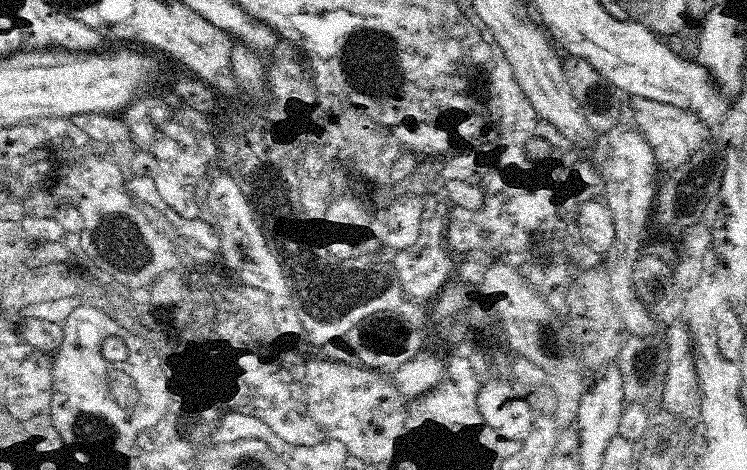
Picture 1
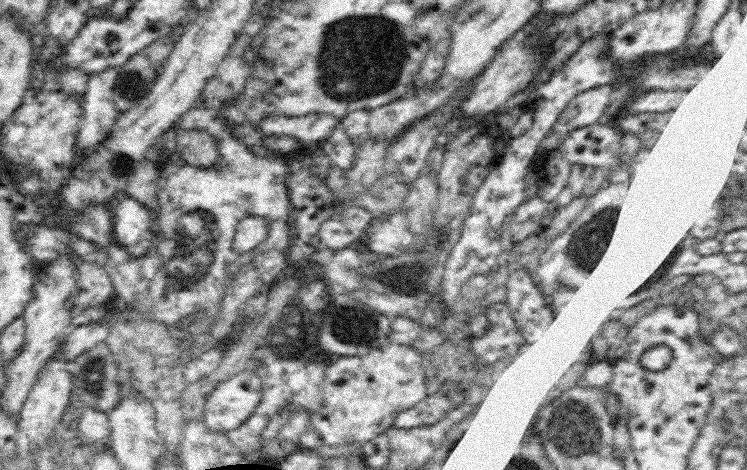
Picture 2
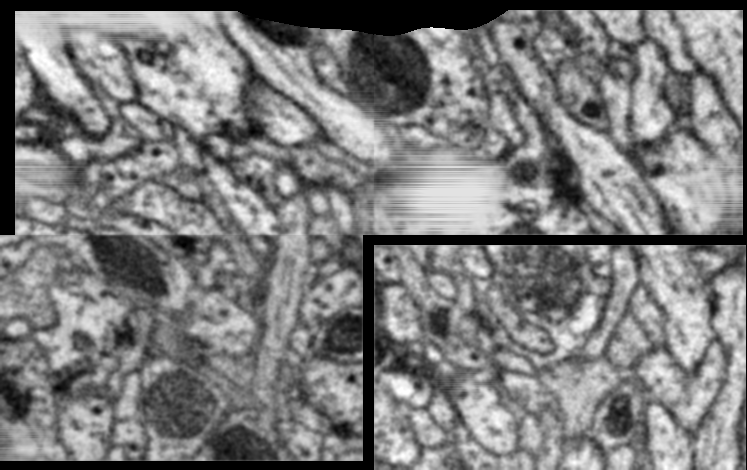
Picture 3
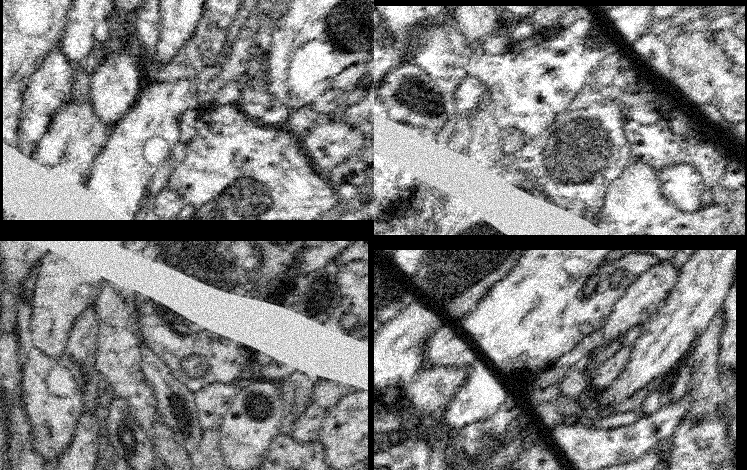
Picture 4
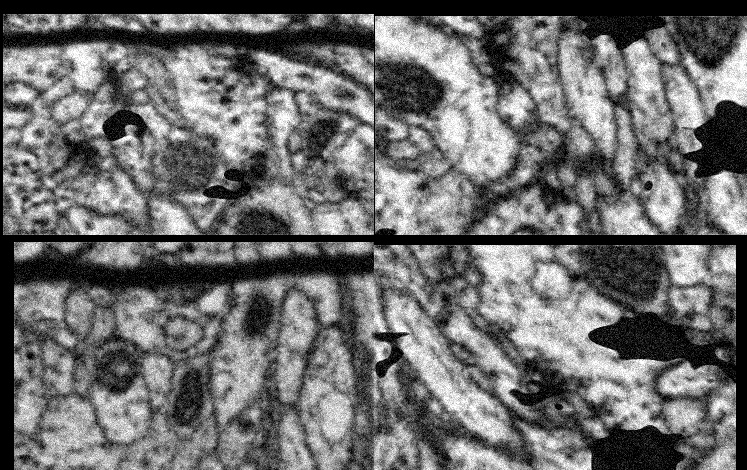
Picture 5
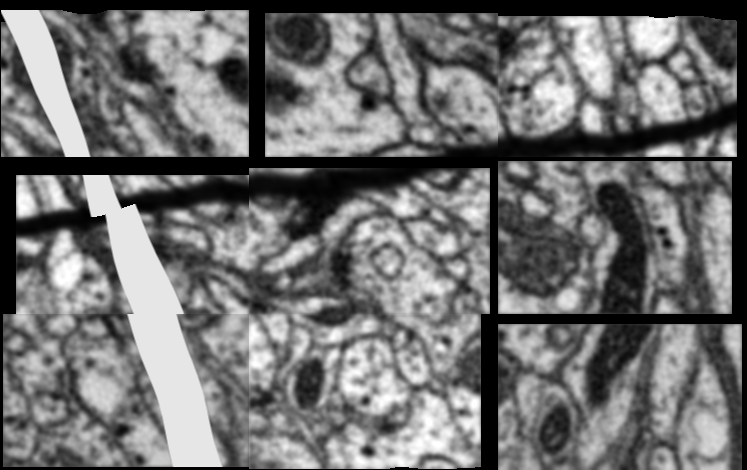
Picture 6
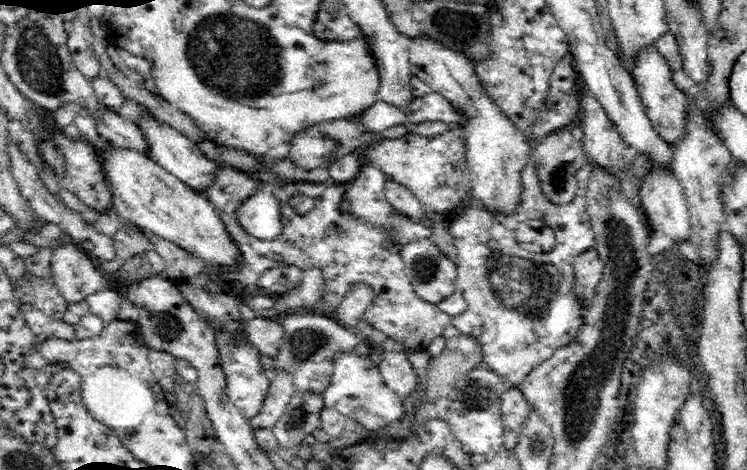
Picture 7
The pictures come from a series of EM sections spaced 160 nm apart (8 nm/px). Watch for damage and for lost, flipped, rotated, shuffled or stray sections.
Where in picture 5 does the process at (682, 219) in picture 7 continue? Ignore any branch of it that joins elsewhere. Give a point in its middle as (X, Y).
(663, 194)

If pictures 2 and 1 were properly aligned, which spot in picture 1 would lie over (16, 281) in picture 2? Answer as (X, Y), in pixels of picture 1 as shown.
(726, 283)

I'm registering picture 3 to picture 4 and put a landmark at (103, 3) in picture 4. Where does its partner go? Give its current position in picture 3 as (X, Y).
(660, 55)

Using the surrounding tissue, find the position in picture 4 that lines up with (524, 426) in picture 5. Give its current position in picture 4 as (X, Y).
(561, 425)

